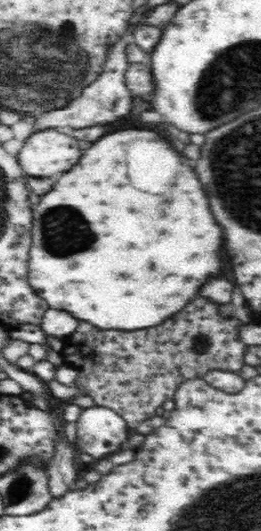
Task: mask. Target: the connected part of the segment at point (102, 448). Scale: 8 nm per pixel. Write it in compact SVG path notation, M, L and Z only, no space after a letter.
M103 406L85 408L76 422L76 450L94 459L104 459L122 450L132 429L116 411Z

